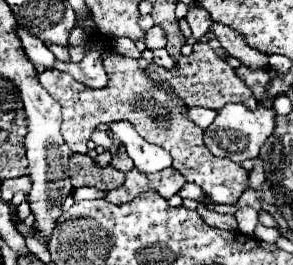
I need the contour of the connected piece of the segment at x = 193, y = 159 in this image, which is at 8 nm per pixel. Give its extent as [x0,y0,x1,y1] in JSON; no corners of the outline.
[39,52,249,204]

